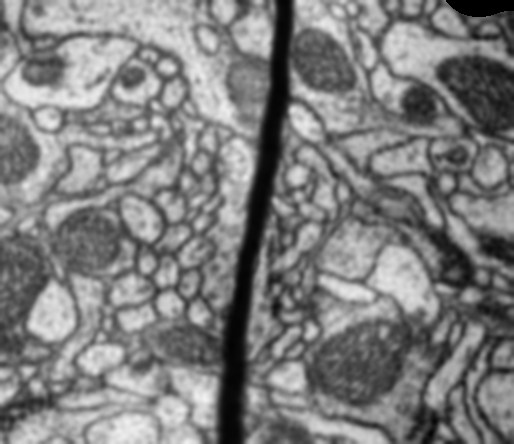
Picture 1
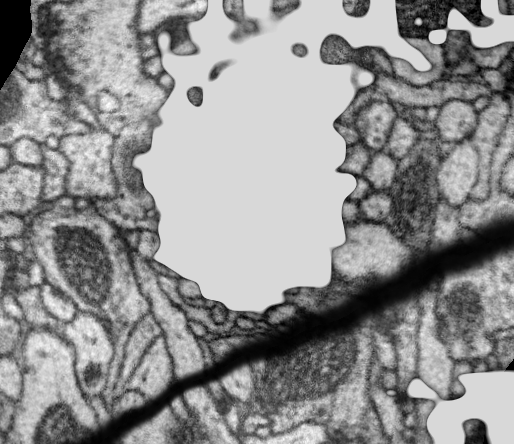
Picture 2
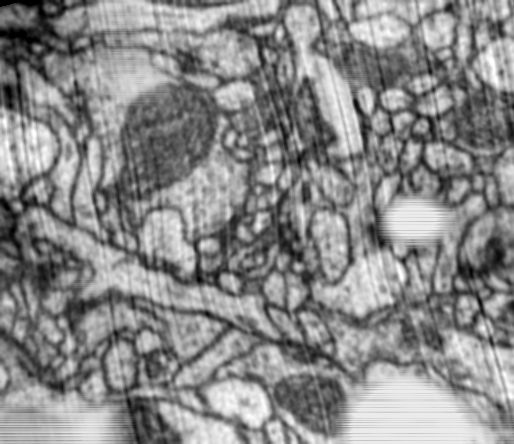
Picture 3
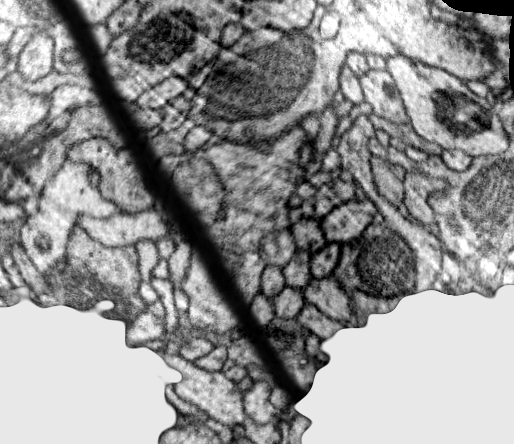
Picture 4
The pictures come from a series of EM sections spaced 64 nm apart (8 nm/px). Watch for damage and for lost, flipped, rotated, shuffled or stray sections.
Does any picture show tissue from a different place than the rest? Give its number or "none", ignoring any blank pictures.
none

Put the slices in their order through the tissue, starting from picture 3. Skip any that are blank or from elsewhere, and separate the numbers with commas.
3, 2, 1, 4

